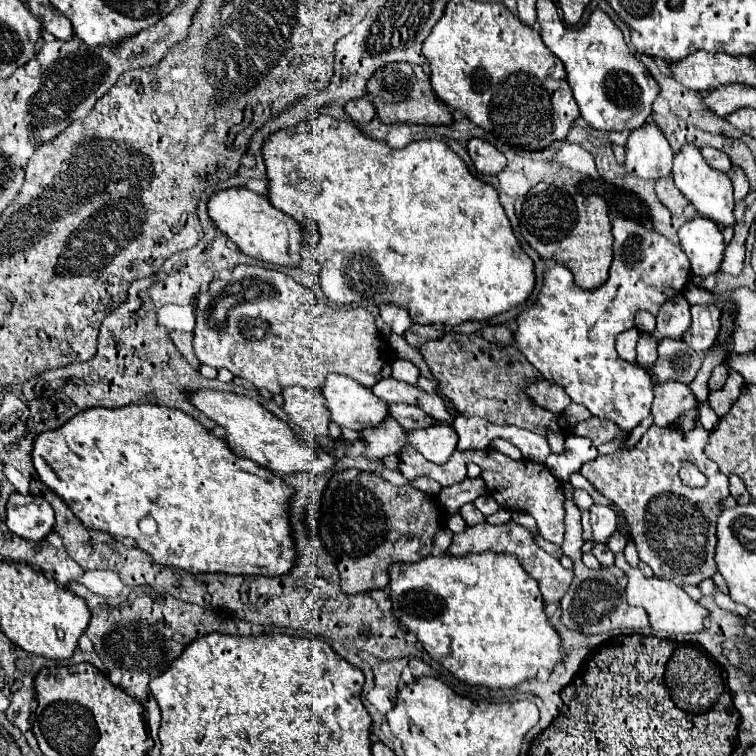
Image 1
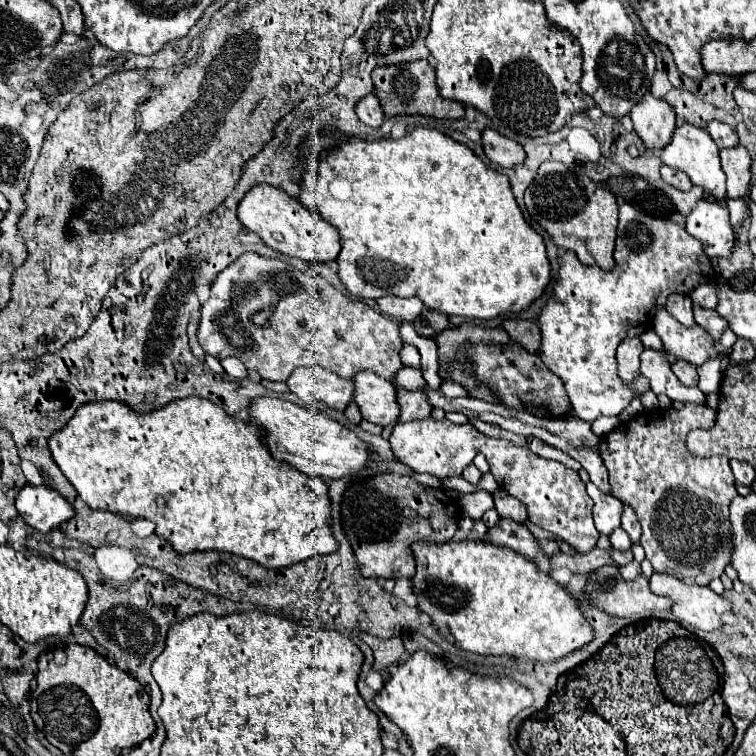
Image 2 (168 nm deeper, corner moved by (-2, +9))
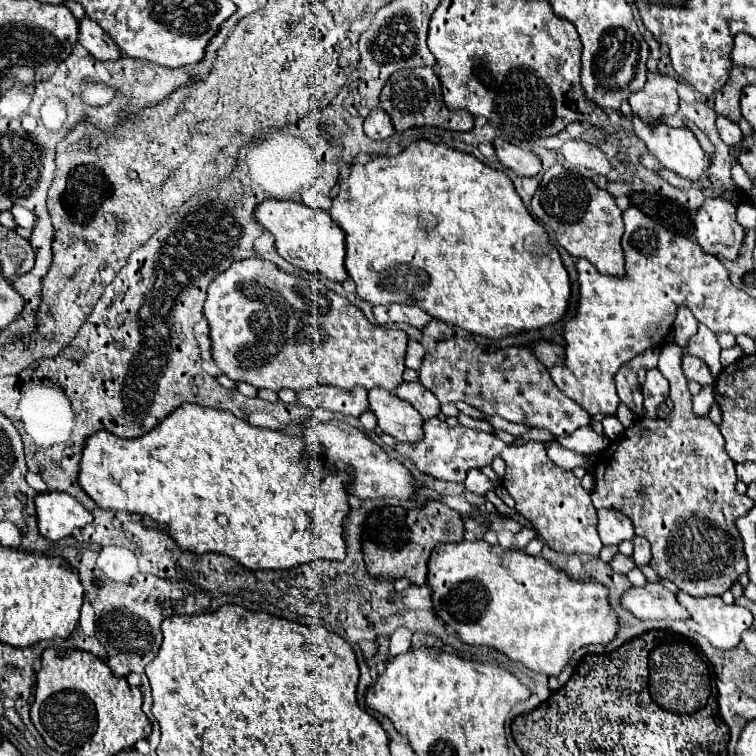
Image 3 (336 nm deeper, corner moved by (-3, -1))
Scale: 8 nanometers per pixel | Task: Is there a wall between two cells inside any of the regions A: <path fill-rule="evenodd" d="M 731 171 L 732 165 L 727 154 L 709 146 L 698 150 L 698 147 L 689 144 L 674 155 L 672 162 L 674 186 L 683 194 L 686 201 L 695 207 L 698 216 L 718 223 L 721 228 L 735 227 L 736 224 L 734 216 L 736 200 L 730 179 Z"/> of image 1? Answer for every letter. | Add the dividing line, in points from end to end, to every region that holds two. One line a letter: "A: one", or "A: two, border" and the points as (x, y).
A: two, border (700, 150), (704, 161), (711, 168), (729, 174)

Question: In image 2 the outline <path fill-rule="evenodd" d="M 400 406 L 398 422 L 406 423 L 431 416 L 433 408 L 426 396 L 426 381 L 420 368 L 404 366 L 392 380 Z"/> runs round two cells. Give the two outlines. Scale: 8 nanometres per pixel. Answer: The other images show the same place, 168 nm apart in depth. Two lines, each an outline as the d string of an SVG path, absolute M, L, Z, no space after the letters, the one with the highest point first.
M404 366L397 372L394 380L395 388L404 388L409 392L417 392L419 389L426 389L426 381L420 368Z
M396 388L397 401L400 406L398 422L406 423L413 420L425 419L431 416L433 408L426 396L427 390L419 389L409 392L404 388Z

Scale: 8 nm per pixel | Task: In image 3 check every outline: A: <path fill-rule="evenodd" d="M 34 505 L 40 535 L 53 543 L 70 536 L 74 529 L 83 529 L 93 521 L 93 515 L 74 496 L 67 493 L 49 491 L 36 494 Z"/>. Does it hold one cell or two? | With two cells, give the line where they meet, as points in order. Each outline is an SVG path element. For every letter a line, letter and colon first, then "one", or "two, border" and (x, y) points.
A: one

